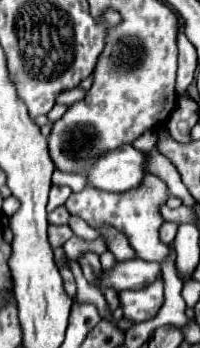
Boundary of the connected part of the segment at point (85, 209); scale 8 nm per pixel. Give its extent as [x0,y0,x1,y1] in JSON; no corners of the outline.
[65,175,169,263]

